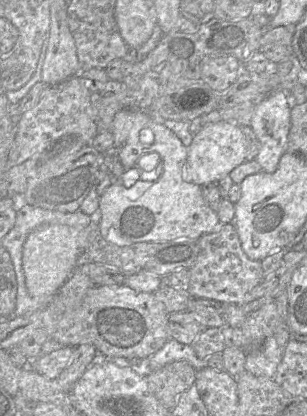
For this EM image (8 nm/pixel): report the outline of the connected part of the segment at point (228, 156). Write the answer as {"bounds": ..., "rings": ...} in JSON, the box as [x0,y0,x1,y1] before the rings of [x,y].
{"bounds":[184,121,247,187],"rings":[[[229,121],[210,123],[194,134],[188,147],[188,157],[184,166],[184,180],[204,187],[218,183],[232,170],[246,161],[247,141],[242,127]]]}

